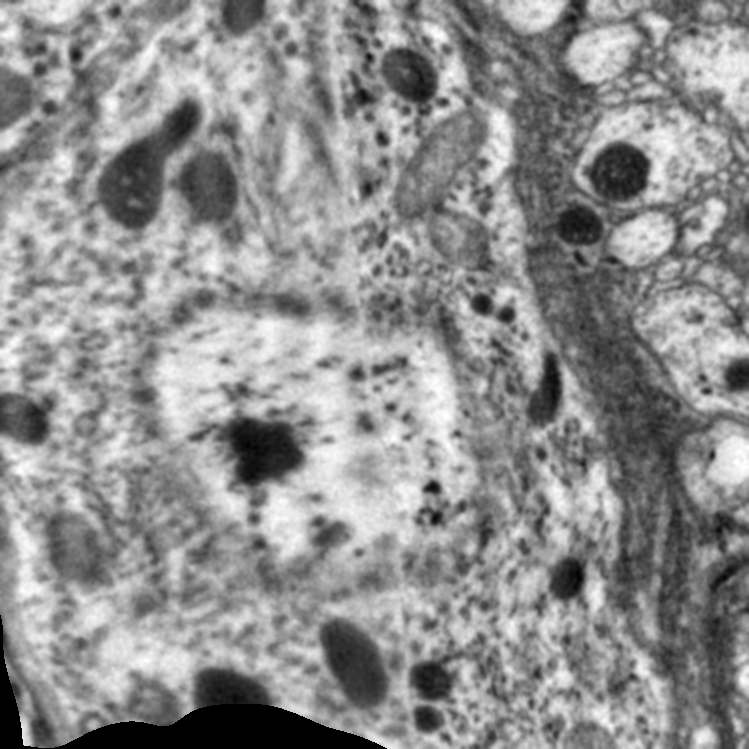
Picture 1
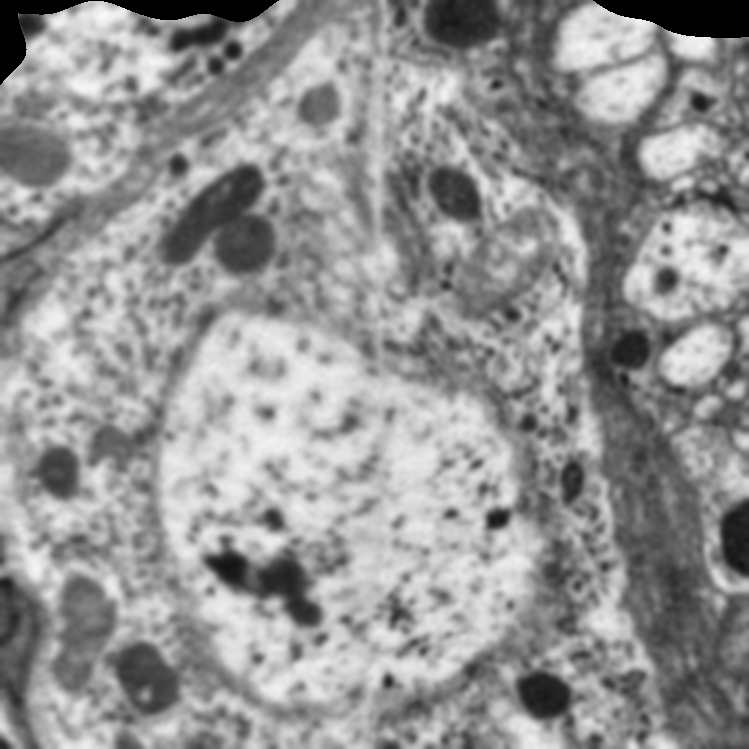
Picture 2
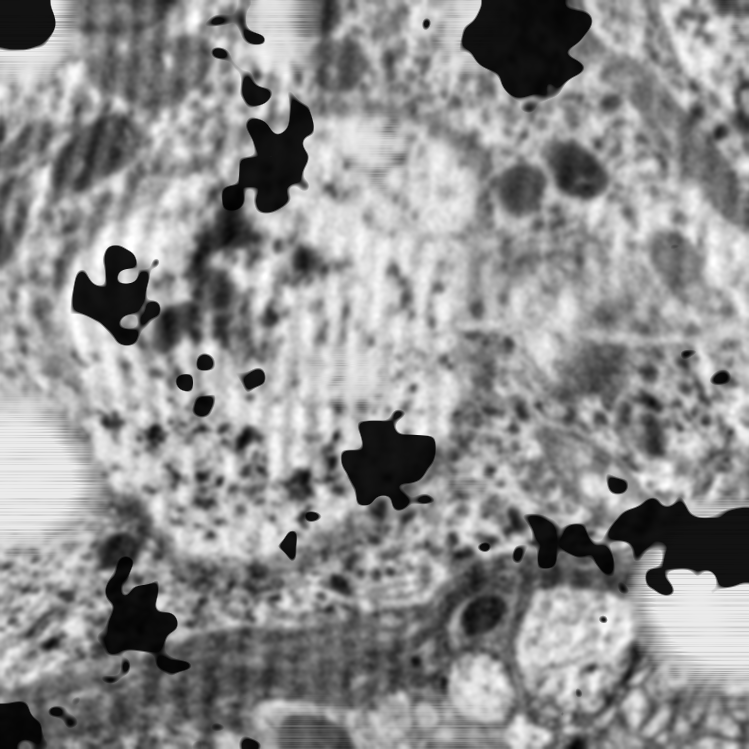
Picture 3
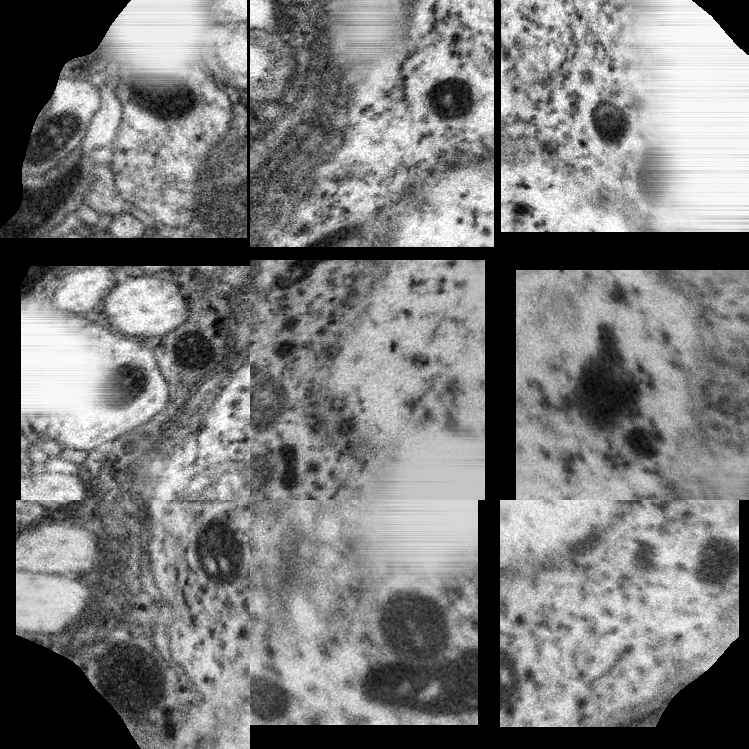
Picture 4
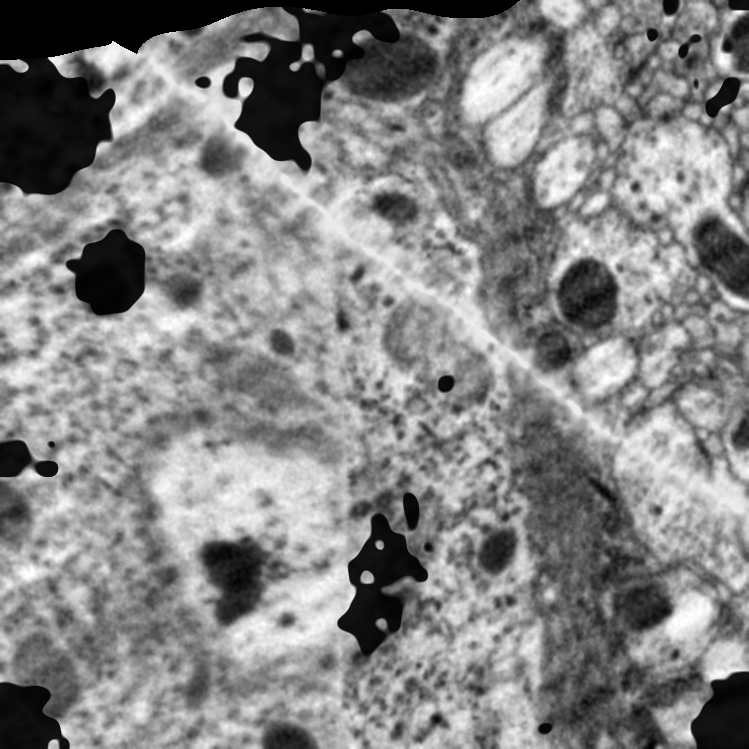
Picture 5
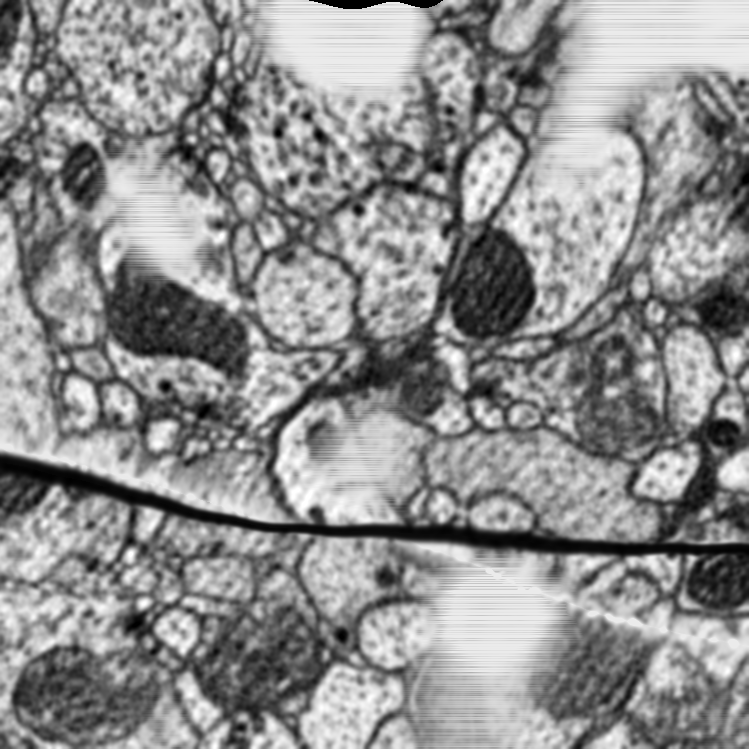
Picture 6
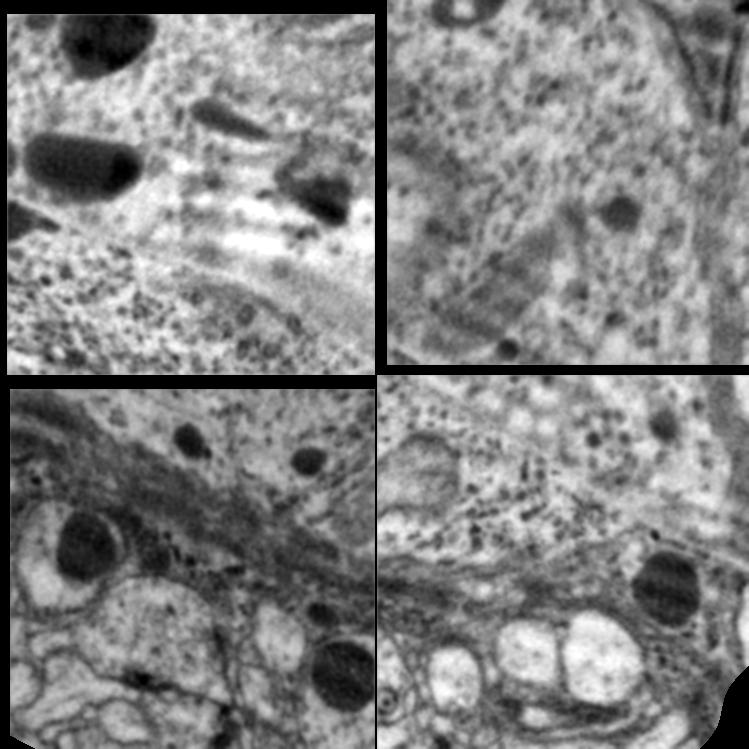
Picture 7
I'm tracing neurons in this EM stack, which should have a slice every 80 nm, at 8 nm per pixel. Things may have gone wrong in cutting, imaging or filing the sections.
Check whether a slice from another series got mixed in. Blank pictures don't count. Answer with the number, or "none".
6

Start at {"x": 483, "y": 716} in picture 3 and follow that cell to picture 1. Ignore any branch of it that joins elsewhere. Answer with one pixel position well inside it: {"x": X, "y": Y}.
{"x": 641, "y": 241}

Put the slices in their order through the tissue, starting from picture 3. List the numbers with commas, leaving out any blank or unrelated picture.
3, 2, 4, 1, 5, 7

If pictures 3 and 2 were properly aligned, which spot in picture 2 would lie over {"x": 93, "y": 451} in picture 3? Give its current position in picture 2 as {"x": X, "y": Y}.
{"x": 416, "y": 710}

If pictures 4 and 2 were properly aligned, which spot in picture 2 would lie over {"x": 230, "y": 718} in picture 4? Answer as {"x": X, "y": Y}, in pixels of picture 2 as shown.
{"x": 362, "y": 64}

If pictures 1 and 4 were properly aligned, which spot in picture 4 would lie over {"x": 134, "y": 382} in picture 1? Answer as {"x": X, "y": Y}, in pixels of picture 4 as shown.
{"x": 610, "y": 517}

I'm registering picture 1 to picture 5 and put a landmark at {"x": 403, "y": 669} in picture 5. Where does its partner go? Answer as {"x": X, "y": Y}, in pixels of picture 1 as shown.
{"x": 470, "y": 551}

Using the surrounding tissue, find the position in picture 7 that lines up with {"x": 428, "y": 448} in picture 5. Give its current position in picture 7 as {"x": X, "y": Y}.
{"x": 313, "y": 451}

